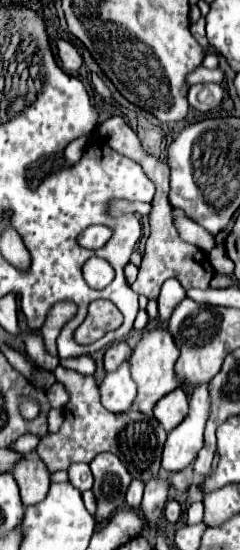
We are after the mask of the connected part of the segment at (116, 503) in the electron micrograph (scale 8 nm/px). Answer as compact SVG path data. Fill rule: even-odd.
M100 453L92 459L90 469L94 473L94 495L98 501L96 523L104 523L112 513L126 505L126 489L130 485L130 473L114 453Z

